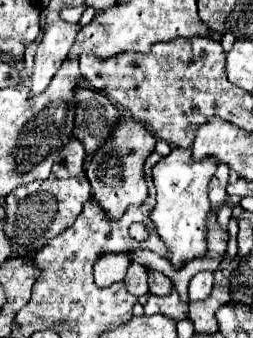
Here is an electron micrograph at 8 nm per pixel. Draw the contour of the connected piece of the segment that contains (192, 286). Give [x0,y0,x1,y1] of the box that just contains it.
[189,272,213,300]

